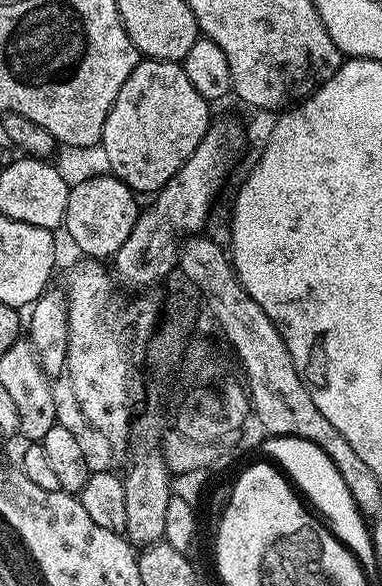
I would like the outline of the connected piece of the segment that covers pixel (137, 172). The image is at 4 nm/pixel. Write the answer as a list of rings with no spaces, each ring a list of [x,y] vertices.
[[[140,58],[133,73],[129,73],[129,81],[121,85],[121,93],[117,93],[117,101],[113,101],[105,121],[102,145],[109,156],[110,174],[136,193],[160,191],[183,168],[185,161],[189,161],[197,145],[201,145],[207,128],[212,126],[213,114],[207,107],[210,107],[208,100],[203,99],[197,89],[193,89],[189,77],[185,77],[185,69],[178,62]]]

